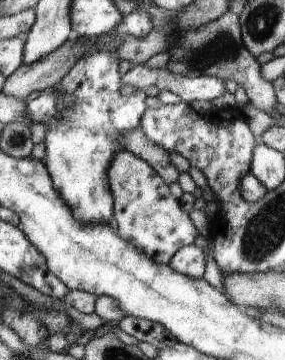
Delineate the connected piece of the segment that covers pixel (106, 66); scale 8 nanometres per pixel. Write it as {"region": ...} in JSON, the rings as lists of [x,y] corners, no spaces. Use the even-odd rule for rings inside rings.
{"region":[[[97,49],[79,57],[67,75],[51,89],[73,95],[75,103],[59,111],[61,117],[48,124],[42,163],[47,165],[57,192],[80,219],[111,224],[115,213],[110,179],[113,159],[125,151],[121,135],[137,129],[147,109],[145,101],[133,101],[133,97],[121,95],[119,57],[113,49]]]}

